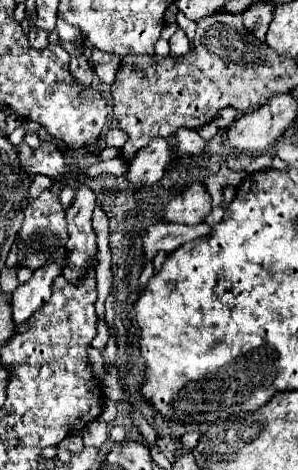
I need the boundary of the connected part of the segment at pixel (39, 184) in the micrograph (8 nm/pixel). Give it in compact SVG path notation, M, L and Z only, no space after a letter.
M34 176L32 184L30 184L30 192L28 192L28 202L38 198L48 188L50 188L50 178L48 176Z

